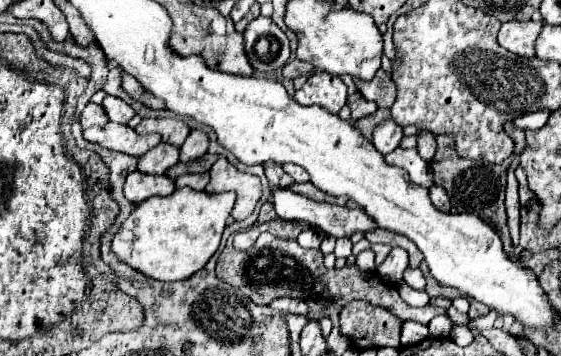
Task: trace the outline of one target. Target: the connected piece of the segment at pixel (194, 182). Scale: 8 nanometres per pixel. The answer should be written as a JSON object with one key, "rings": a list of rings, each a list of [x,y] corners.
{"rings":[[[204,172],[204,174],[184,174],[184,176],[176,178],[176,188],[188,186],[192,190],[204,190],[206,184],[208,184],[208,180],[210,180],[208,172]]]}

